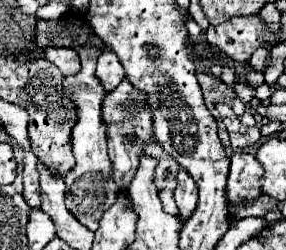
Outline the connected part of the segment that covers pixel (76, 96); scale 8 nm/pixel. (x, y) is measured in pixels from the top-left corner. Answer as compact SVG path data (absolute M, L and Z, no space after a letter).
M93 37L91 45L85 49L79 49L81 57L81 71L73 77L65 77L65 91L69 97L73 97L73 103L77 105L77 125L73 127L71 143L73 143L73 155L77 159L77 165L73 171L69 171L69 177L65 177L67 193L65 193L65 205L67 209L77 217L79 223L83 223L87 229L95 231L99 227L99 221L103 213L115 203L117 199L117 185L113 181L111 173L111 161L107 157L107 137L105 137L105 123L101 121L101 101L105 97L105 89L101 81L95 77L95 63L97 55L101 51L101 41Z

